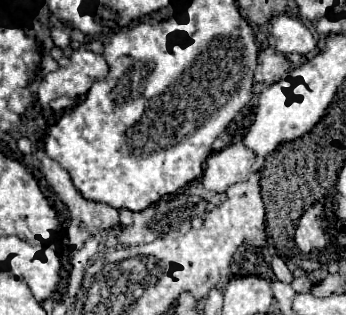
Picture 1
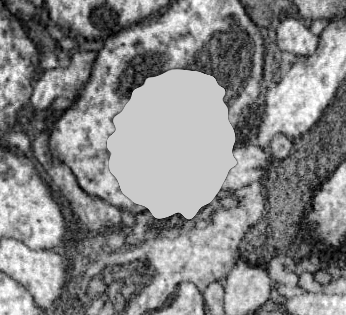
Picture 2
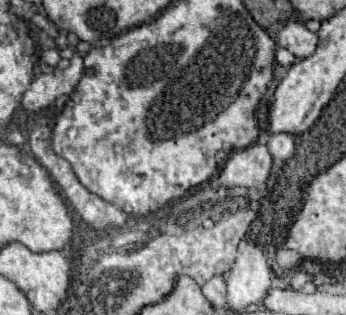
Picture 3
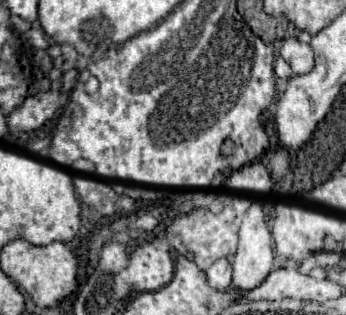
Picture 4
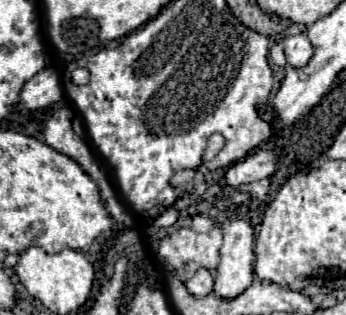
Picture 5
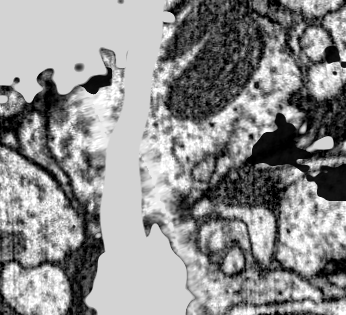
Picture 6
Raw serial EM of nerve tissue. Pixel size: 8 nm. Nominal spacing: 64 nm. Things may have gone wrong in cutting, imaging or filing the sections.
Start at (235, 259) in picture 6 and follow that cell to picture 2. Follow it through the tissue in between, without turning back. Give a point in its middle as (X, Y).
(214, 295)

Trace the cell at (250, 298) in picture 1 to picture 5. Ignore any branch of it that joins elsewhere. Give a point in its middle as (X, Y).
(235, 276)

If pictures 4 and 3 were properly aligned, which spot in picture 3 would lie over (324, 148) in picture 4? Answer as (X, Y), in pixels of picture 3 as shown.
(329, 127)

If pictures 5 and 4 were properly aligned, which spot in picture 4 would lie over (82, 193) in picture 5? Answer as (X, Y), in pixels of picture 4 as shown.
(66, 187)

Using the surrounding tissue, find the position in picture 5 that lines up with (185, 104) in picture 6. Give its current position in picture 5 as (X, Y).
(166, 116)

